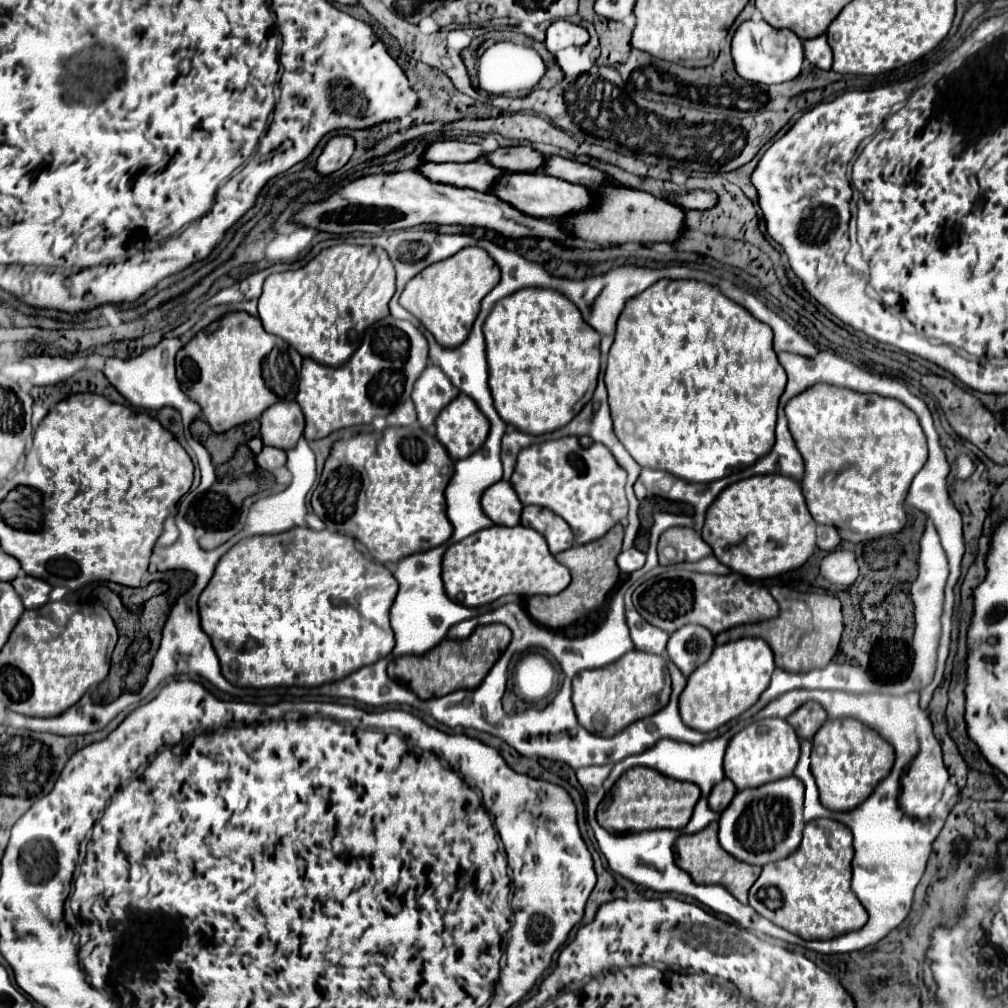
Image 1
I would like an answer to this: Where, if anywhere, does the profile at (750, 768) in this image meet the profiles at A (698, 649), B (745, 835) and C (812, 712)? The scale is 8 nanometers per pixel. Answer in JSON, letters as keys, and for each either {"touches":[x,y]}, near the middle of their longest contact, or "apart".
{"A":"apart","B":{"touches":[764,783]},"C":{"touches":[793,728]}}

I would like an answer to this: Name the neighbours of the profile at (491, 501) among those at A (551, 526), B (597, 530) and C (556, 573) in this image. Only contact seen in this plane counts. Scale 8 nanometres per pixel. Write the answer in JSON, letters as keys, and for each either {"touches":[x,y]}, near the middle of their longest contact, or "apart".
{"A":{"touches":[520,515]},"B":{"touches":[516,493]},"C":{"touches":[506,525]}}

